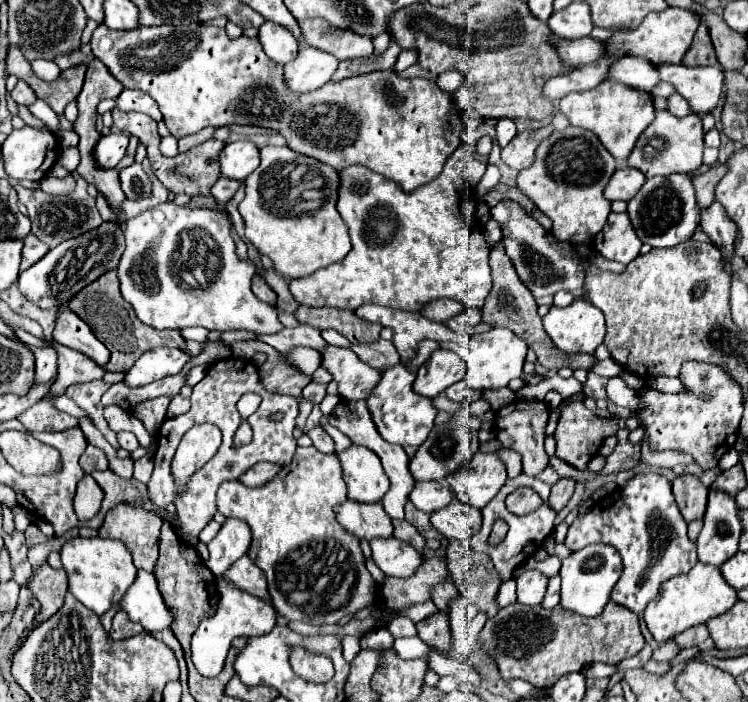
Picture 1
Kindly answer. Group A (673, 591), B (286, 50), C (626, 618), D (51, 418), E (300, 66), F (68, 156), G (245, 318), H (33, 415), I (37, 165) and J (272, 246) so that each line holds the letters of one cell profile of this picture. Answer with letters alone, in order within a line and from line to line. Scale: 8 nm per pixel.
A
B
C
D H
E
F
G
I
J

